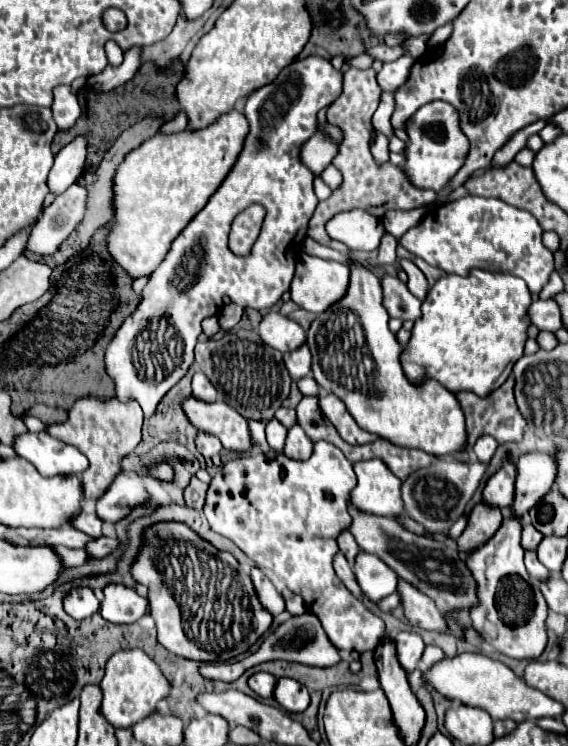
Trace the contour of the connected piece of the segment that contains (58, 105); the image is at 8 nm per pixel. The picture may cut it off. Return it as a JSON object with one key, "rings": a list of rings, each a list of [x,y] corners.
{"rings":[[[61,84],[53,90],[53,118],[57,122],[57,128],[71,128],[77,118],[81,116],[81,106],[79,106],[79,100],[75,96],[75,92],[71,90],[69,84]]]}

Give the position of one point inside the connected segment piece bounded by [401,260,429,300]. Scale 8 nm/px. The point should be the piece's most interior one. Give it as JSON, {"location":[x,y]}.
{"location":[416,282]}

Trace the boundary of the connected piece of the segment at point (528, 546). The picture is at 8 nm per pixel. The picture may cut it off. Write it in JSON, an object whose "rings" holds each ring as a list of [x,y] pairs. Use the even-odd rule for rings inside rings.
{"rings":[[[525,524],[523,526],[523,540],[521,540],[521,544],[523,544],[525,550],[535,550],[541,540],[543,540],[543,534],[533,524]]]}

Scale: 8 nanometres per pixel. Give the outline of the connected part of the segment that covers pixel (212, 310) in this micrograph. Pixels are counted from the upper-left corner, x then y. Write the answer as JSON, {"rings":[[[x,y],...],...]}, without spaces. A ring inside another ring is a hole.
{"rings":[[[307,56],[307,58],[295,60],[293,64],[289,64],[287,68],[283,68],[283,70],[279,72],[279,76],[277,76],[271,84],[261,86],[261,88],[257,88],[253,94],[247,96],[245,116],[247,116],[247,120],[249,120],[251,130],[249,130],[249,134],[247,134],[245,148],[243,148],[239,160],[235,162],[231,174],[225,178],[225,182],[219,186],[219,190],[209,198],[207,206],[205,206],[205,208],[187,224],[187,228],[173,240],[171,250],[167,252],[165,260],[161,262],[161,266],[157,266],[157,270],[151,274],[151,280],[149,280],[147,286],[143,288],[143,300],[141,300],[141,304],[137,306],[137,310],[135,310],[129,318],[125,318],[125,322],[123,322],[121,328],[117,330],[115,338],[113,338],[111,344],[107,346],[107,352],[105,352],[105,366],[107,366],[107,374],[115,380],[115,394],[117,394],[117,398],[121,398],[123,402],[127,402],[127,400],[131,400],[131,398],[137,400],[137,402],[141,404],[145,416],[151,416],[151,414],[155,412],[157,404],[161,402],[161,398],[167,394],[167,390],[173,388],[173,386],[187,374],[189,366],[193,364],[193,348],[195,348],[195,344],[197,344],[197,336],[201,334],[201,322],[203,322],[205,318],[209,318],[209,316],[219,314],[219,310],[223,308],[223,298],[225,298],[225,296],[229,296],[231,302],[241,302],[241,304],[245,304],[245,308],[243,308],[244,313],[244,310],[248,307],[255,308],[255,310],[271,308],[271,306],[277,304],[277,300],[289,290],[289,284],[291,284],[293,274],[295,274],[297,248],[301,250],[301,246],[303,246],[303,240],[305,240],[305,236],[307,236],[307,224],[309,224],[309,220],[311,220],[311,216],[313,216],[313,212],[315,212],[315,208],[317,208],[317,202],[319,202],[317,196],[315,196],[315,192],[313,192],[313,178],[315,178],[315,176],[311,174],[309,168],[305,168],[305,166],[301,164],[301,160],[299,160],[299,150],[301,150],[301,146],[315,134],[319,110],[323,110],[325,106],[329,106],[329,104],[341,94],[341,90],[343,90],[343,72],[341,72],[341,70],[335,70],[335,68],[331,66],[331,62],[325,60],[325,58],[321,58],[321,56]],[[251,204],[261,204],[261,206],[265,206],[267,216],[265,216],[263,230],[261,230],[261,234],[259,234],[259,238],[257,238],[257,242],[255,242],[251,254],[241,258],[241,256],[235,256],[235,254],[229,250],[229,246],[227,246],[227,234],[229,234],[229,228],[231,228],[233,218],[235,218],[241,210],[245,210],[245,206],[251,206]]]}

